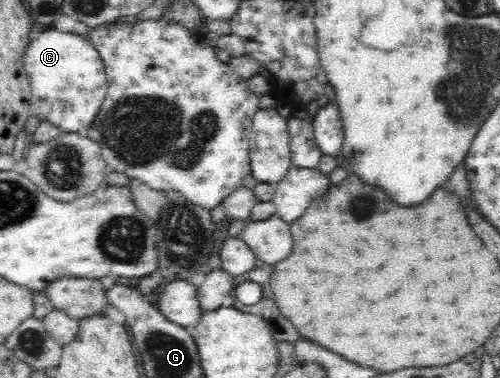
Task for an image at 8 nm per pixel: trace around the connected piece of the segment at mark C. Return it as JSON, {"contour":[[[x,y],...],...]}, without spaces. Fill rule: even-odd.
{"contour":[[[56,28],[48,29],[37,34],[29,42],[24,54],[23,65],[32,90],[31,116],[53,123],[64,133],[83,132],[87,126],[91,126],[95,114],[101,108],[107,90],[104,64],[91,40],[71,32],[59,32]]]}

